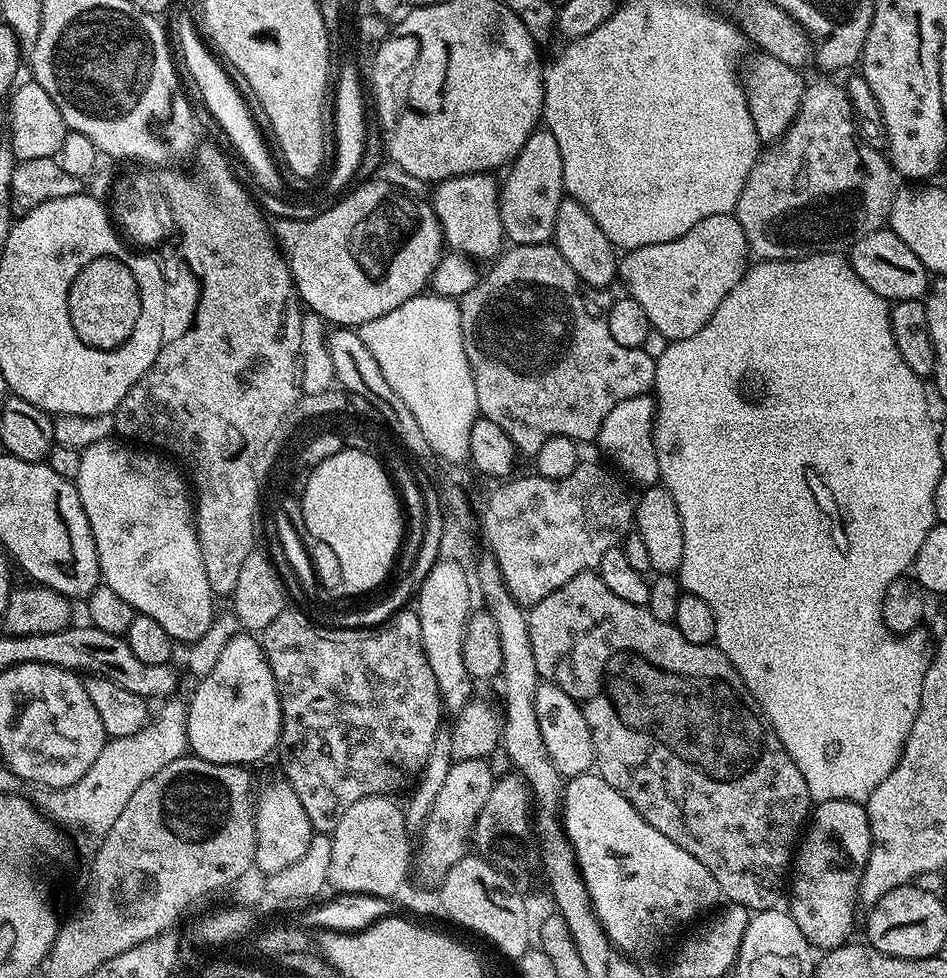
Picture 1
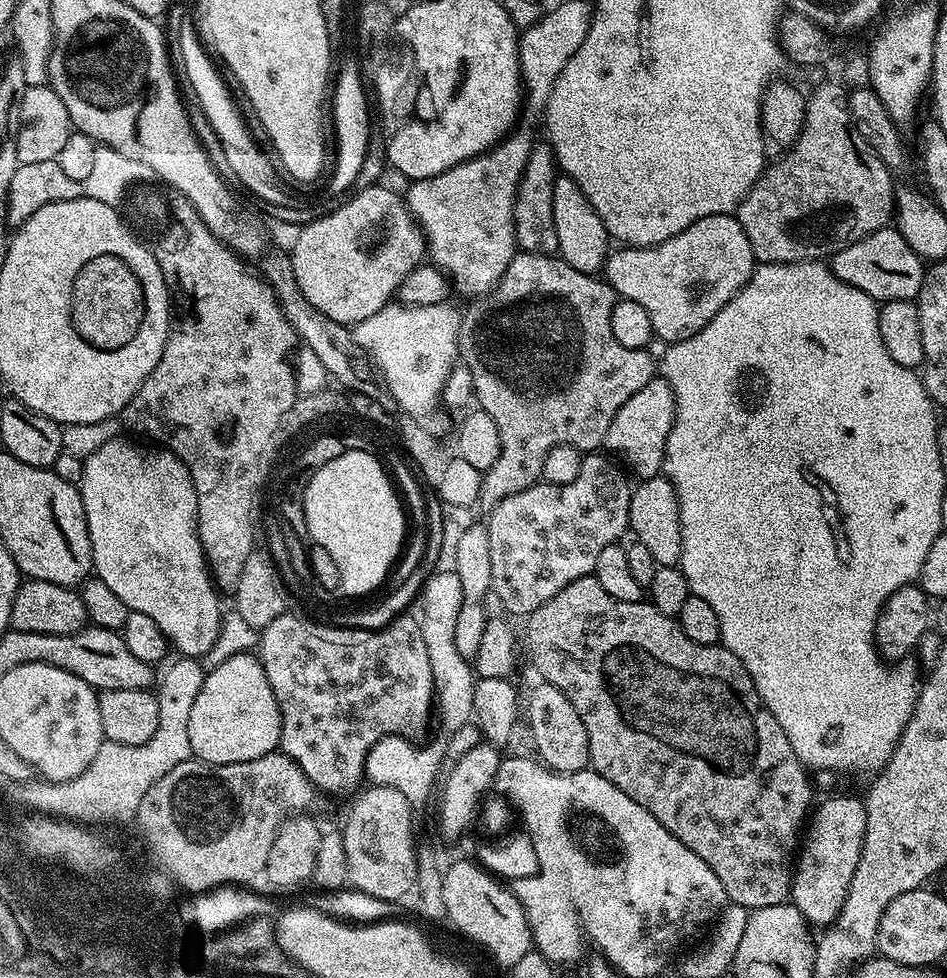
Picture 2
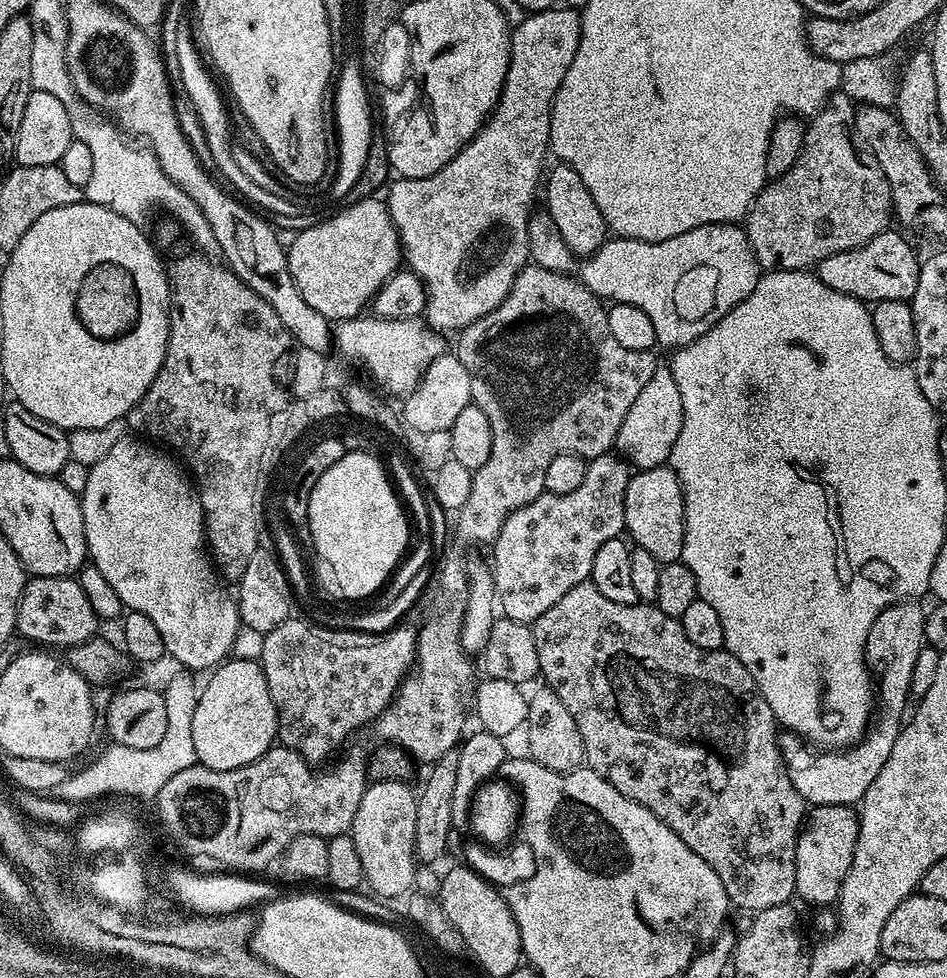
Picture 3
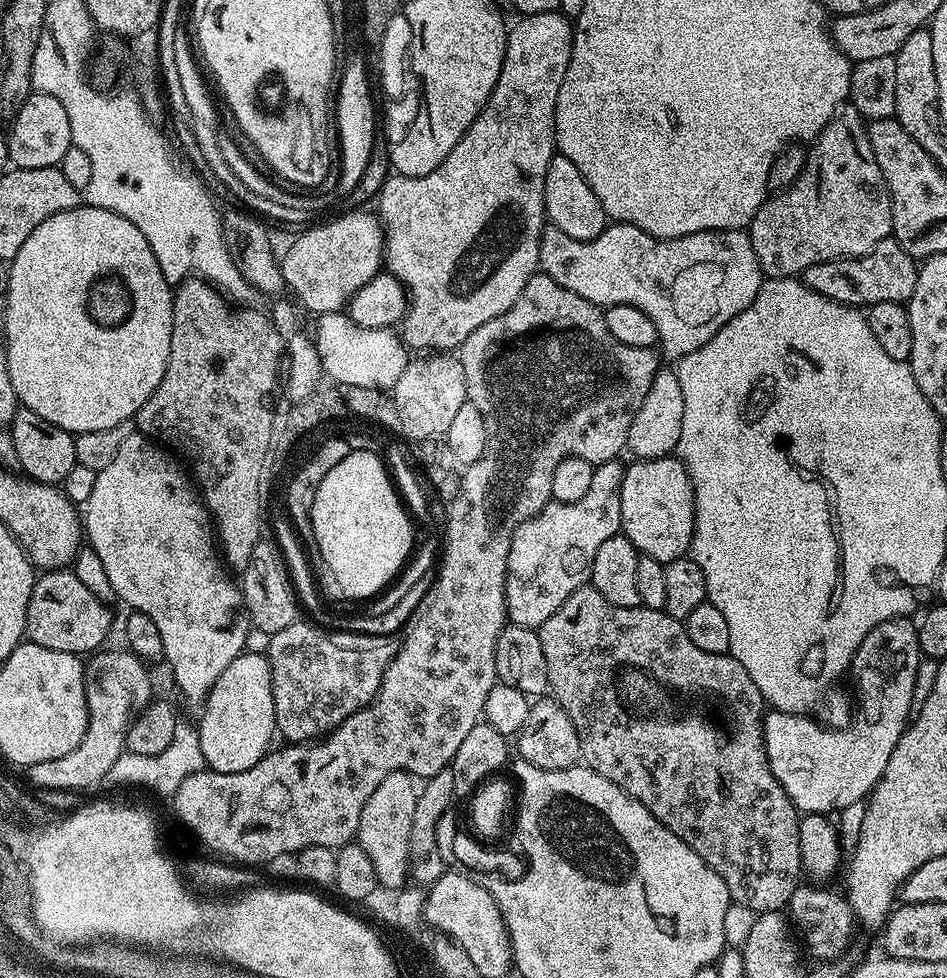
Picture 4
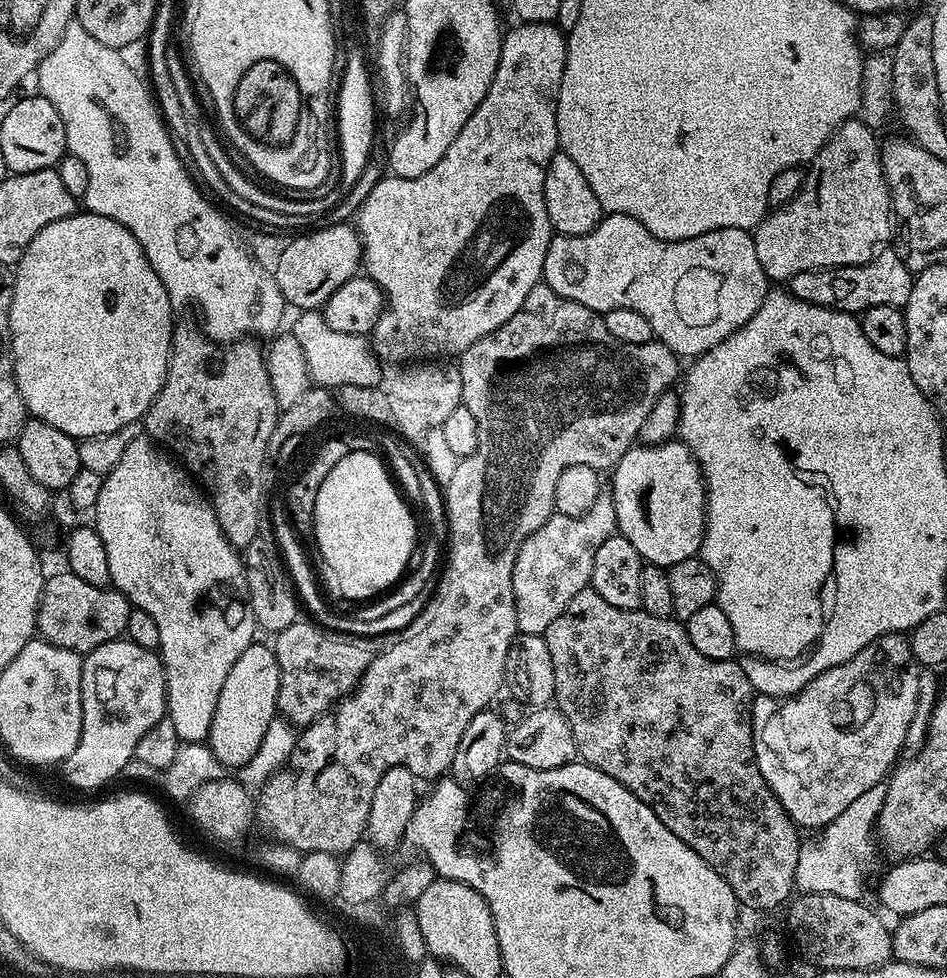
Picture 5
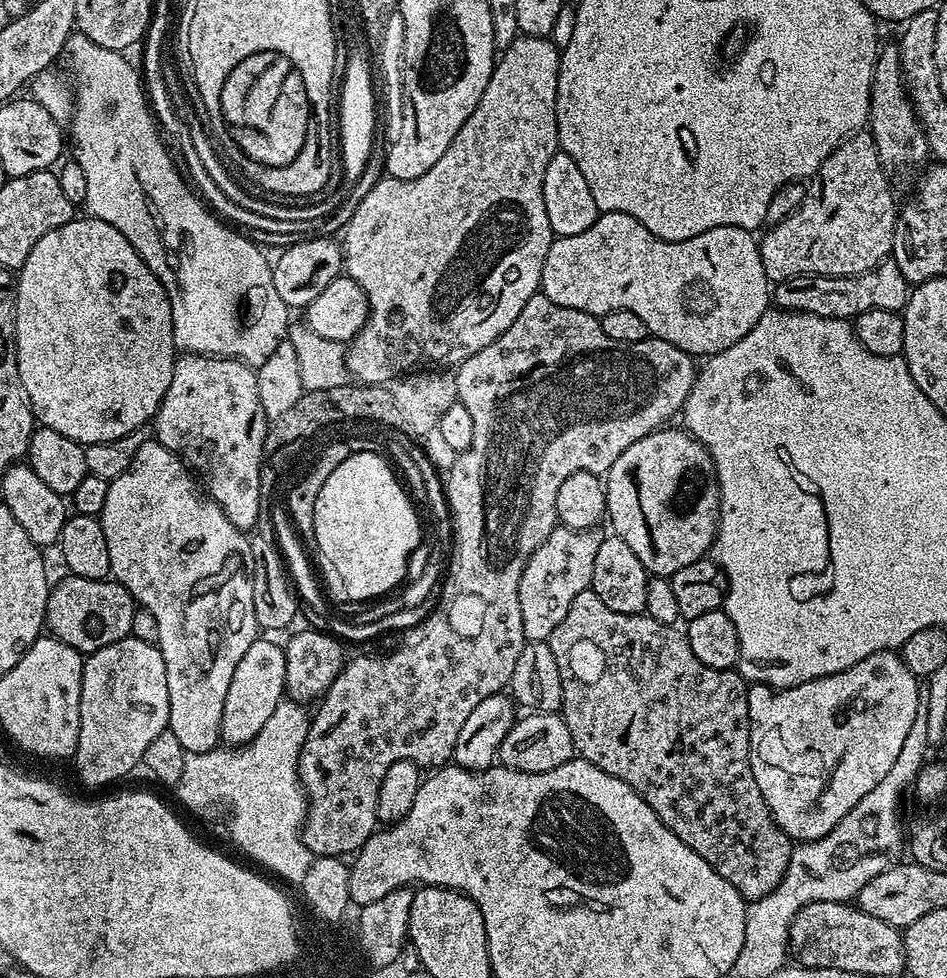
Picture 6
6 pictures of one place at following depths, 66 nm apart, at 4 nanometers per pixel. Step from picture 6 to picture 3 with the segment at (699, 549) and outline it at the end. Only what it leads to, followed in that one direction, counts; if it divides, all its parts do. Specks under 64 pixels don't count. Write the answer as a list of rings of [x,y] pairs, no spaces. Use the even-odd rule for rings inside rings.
[[[672,468],[642,469],[629,475],[624,526],[631,543],[654,554],[661,565],[675,564],[680,560],[684,541],[684,491]]]

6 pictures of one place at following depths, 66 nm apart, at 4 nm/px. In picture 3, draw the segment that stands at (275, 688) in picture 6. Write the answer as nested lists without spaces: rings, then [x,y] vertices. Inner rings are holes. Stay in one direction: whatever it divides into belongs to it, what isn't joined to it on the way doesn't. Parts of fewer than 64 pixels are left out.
[[[229,658],[209,676],[212,677],[205,684],[203,681],[196,697],[194,722],[192,723],[196,758],[199,763],[205,764],[210,770],[238,770],[238,766],[246,766],[263,756],[269,748],[273,747],[278,736],[276,713],[272,710],[272,699],[268,696],[264,671],[260,669],[255,659]]]

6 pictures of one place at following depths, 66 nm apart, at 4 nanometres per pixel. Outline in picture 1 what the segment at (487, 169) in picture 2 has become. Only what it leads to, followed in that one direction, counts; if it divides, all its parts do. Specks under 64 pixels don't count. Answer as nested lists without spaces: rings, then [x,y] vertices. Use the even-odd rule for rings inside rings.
[[[482,172],[469,176],[452,176],[449,180],[439,181],[435,185],[436,193],[430,197],[440,229],[444,231],[445,245],[453,253],[464,253],[480,262],[499,257],[506,244],[500,217],[500,189],[497,181],[492,179],[491,175]]]

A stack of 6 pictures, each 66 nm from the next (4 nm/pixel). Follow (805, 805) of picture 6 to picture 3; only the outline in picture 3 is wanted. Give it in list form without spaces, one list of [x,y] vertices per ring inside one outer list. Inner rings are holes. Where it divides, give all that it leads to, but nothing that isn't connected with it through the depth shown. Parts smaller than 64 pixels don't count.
[[[909,598],[892,604],[882,610],[878,618],[874,618],[866,634],[864,663],[868,665],[874,681],[876,709],[868,731],[859,740],[843,750],[817,750],[801,740],[797,733],[787,730],[779,733],[780,753],[790,782],[809,805],[859,805],[866,790],[870,790],[870,782],[878,778],[878,770],[886,766],[886,758],[890,758],[890,750],[894,750],[894,742],[905,719],[904,707],[910,704],[909,692],[914,662],[918,659],[919,651],[925,646],[925,615],[926,608],[915,599]]]

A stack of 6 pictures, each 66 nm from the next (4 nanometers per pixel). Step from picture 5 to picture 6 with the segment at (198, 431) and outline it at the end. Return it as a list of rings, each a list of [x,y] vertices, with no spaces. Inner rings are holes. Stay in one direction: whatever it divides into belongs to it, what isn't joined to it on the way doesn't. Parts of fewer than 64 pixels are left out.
[[[180,354],[176,358],[170,386],[166,386],[166,394],[154,417],[154,438],[188,465],[198,477],[204,491],[224,511],[226,518],[234,522],[234,526],[242,530],[252,530],[256,528],[258,518],[262,515],[261,477],[266,471],[264,443],[269,423],[267,414],[262,410],[262,402],[258,398],[255,371],[243,360]]]

